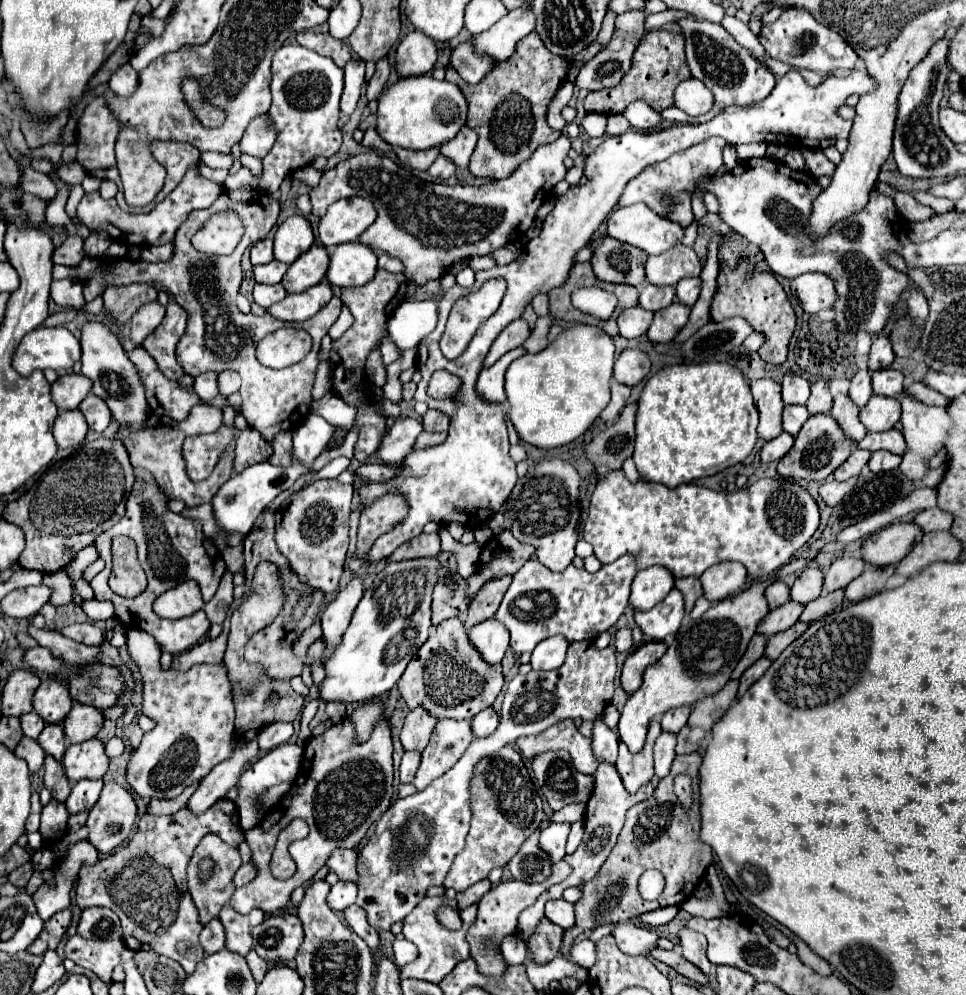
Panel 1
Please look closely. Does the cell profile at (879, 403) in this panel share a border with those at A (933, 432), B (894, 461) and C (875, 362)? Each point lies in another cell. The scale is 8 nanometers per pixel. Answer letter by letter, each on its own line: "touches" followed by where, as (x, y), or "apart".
A: touches (900, 408)
B: apart
C: apart

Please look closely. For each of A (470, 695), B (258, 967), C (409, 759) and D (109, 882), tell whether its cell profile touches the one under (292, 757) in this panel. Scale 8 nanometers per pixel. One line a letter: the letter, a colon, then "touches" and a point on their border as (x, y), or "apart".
A: apart
B: apart
C: apart
D: touches (238, 817)

